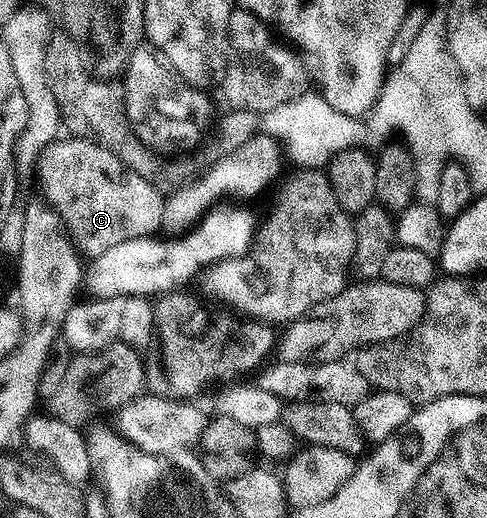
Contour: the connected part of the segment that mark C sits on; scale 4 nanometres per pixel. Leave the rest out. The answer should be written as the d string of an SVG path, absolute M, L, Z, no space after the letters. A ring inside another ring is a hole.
M63 136L51 142L37 163L37 182L43 185L42 197L48 206L59 211L65 225L80 253L88 259L109 252L117 244L125 244L125 240L150 238L160 233L163 226L164 195L159 195L159 186L154 182L137 176L113 152L101 148L101 144L93 144L88 138Z

